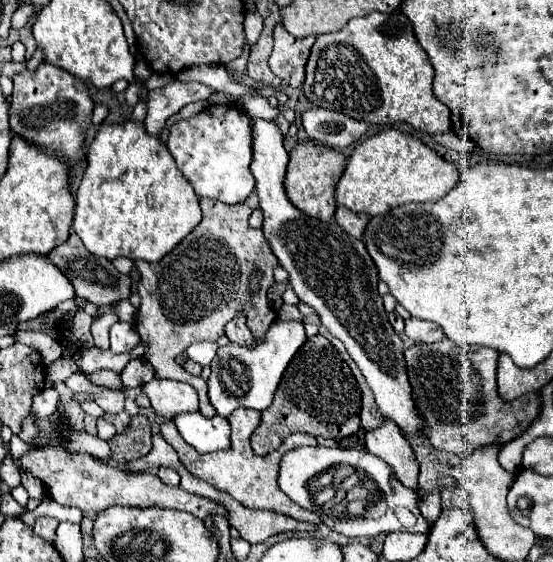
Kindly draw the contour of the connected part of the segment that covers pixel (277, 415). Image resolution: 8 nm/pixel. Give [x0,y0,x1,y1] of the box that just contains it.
[251,335,361,455]

